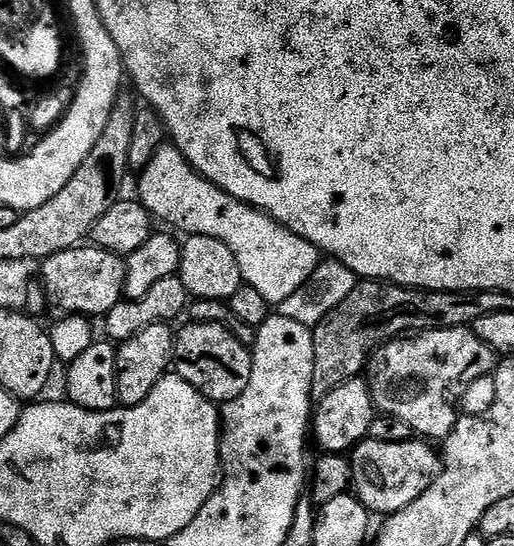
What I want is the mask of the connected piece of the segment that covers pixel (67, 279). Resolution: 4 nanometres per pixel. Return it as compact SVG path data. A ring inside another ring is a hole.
M80 245L42 260L41 267L41 286L47 302L64 316L106 317L116 305L124 302L127 264L122 255L94 245Z

